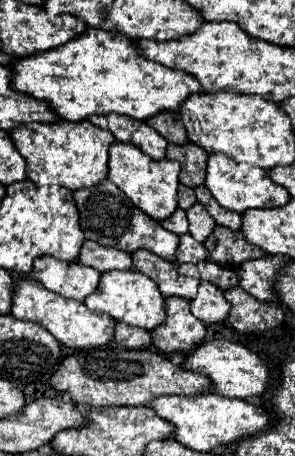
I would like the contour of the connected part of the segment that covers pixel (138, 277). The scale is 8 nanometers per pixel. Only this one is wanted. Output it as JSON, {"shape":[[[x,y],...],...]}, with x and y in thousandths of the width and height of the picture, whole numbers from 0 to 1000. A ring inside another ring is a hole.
{"shape":[[[369,592],[342,601],[329,636],[308,649],[295,649],[281,667],[315,684],[369,689],[397,706],[424,706],[437,715],[492,724],[519,724],[546,711],[546,702],[559,702],[559,671],[546,640],[532,636],[525,618],[505,605],[464,592]]]}

